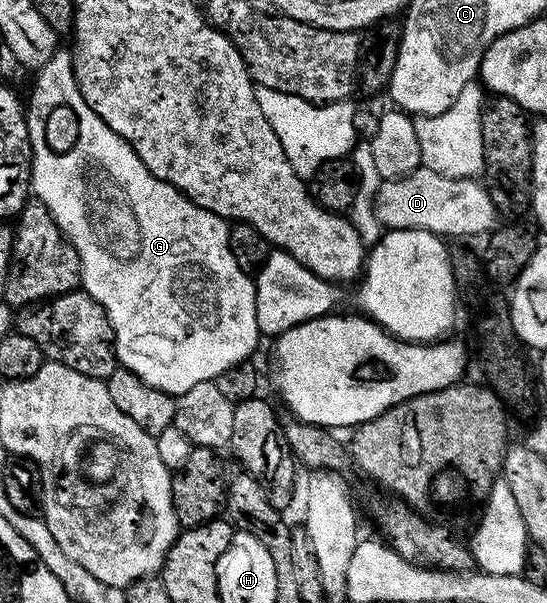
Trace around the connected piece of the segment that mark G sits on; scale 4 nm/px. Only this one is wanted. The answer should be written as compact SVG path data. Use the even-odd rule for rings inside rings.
M53 52L47 64L35 74L36 86L32 89L32 98L27 98L26 101L28 143L32 146L31 192L35 200L47 207L50 215L56 220L56 226L78 251L83 292L89 293L106 311L112 328L117 362L134 375L141 377L150 387L173 395L190 391L190 387L203 381L215 381L222 375L222 371L247 362L251 358L248 356L255 351L256 344L262 340L256 314L256 283L238 263L238 259L234 259L234 251L228 241L229 222L219 217L217 213L198 207L174 186L158 179L144 166L142 159L138 159L138 155L130 147L130 143L126 143L126 139L110 131L110 127L106 127L106 123L102 123L102 119L98 119L98 115L90 111L86 99L82 99L80 88L76 85L76 76L72 74L71 56L67 52L60 52Z

